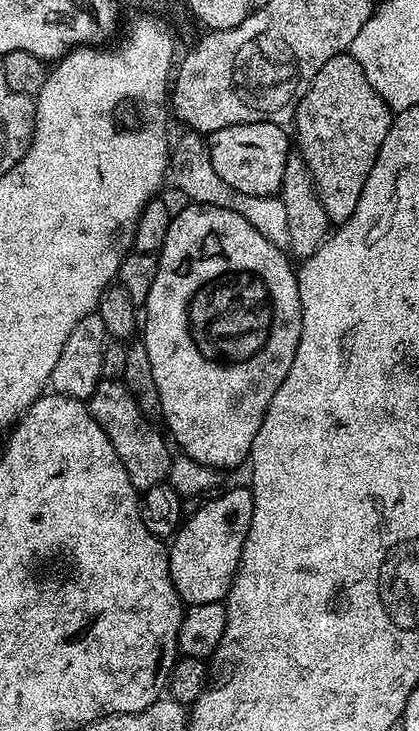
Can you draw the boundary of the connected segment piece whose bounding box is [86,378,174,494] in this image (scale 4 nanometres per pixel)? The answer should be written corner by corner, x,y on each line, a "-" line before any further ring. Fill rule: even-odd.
101,379
94,394
88,397
86,403
98,426
102,426
106,438
110,438
114,454
118,454
122,466
126,466
126,474
130,474
130,482
135,486
137,493
142,494
150,486
158,486
167,481
174,452
168,449
169,441
165,433
159,427
156,429
152,425
155,423
144,415
144,411
124,385
123,379

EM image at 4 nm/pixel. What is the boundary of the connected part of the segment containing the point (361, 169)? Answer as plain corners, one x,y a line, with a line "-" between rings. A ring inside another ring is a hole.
350,54
335,56
314,74
314,82
306,90
306,94
298,102
294,125
294,144
298,154
306,162
310,174
314,178
314,186
322,206
326,210
329,221
333,225
344,224
354,214
354,206
358,206
358,198
362,194
362,186
374,166
374,158
378,158
378,150
382,150
382,142
386,142
386,134
390,130
394,113
388,103
382,99
366,82
366,74
362,74
362,66

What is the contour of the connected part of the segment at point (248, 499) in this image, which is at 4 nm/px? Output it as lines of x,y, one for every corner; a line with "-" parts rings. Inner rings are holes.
248,486
223,492
216,494
221,496
205,499
200,509
181,523
170,541
170,578
185,605
223,601
232,589
232,579
236,577
242,550
246,546
246,534
250,530
250,518
254,514
254,498

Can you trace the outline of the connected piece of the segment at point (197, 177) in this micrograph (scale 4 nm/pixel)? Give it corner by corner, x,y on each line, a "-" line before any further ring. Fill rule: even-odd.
185,131
185,136
175,137
168,153
167,179
182,195
185,201
194,204
209,204
226,210
234,210
234,214
242,214
262,238
266,238
277,248
284,250
288,246
288,227
286,226
286,206
282,206
279,195
251,196
234,190
234,186
226,186
222,178
214,170
208,153
208,141
201,133

